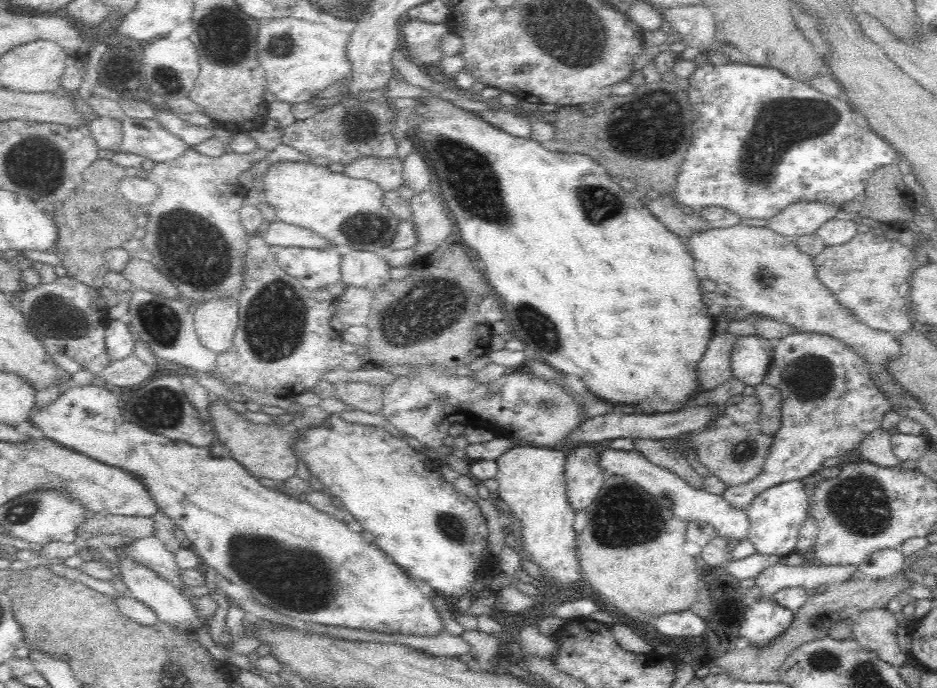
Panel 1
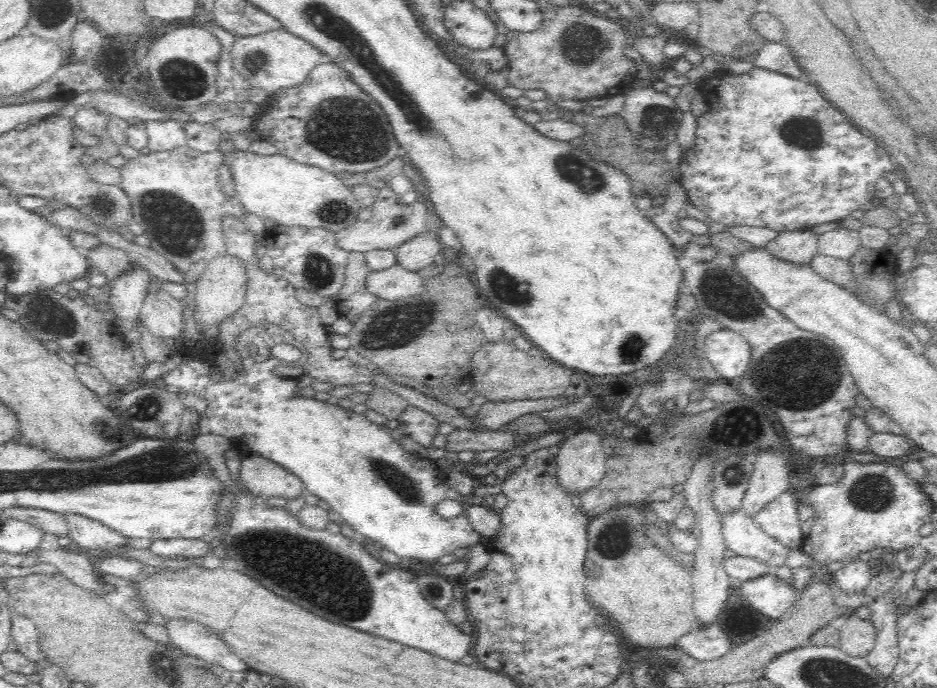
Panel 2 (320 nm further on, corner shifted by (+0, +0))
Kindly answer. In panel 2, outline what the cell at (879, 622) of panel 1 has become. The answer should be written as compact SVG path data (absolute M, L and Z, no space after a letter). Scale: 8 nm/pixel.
M850 615L846 624L839 628L837 648L851 658L865 658L875 646L877 632L868 620Z

